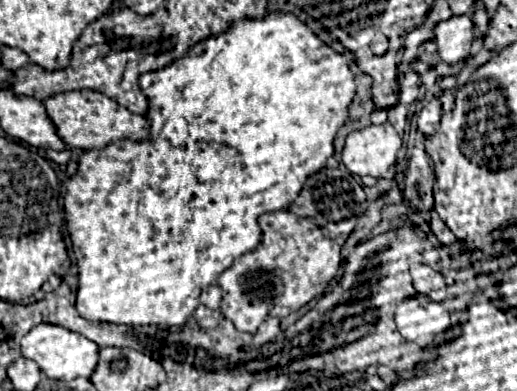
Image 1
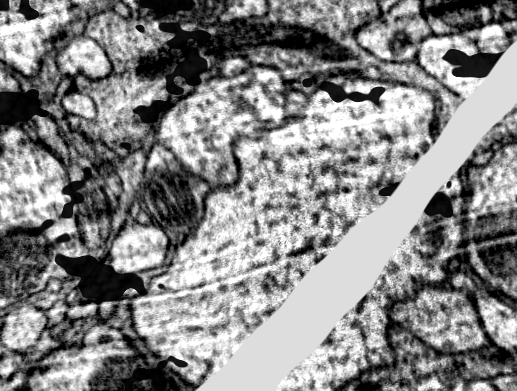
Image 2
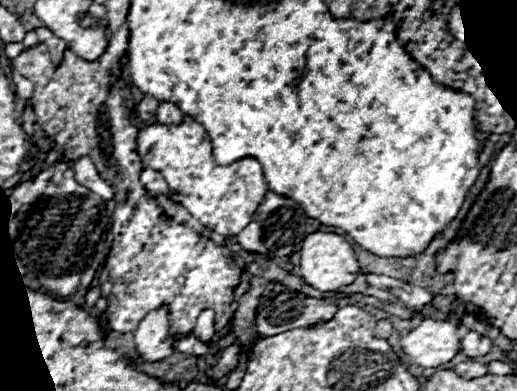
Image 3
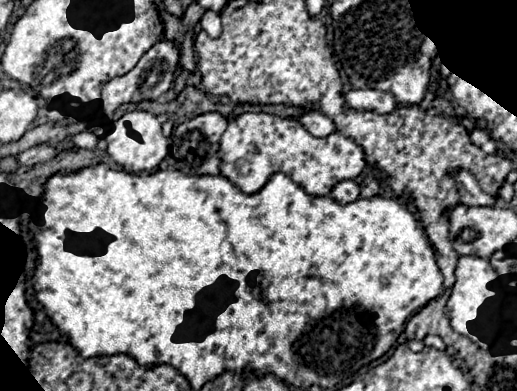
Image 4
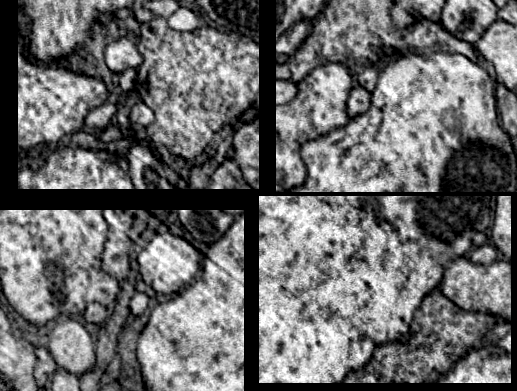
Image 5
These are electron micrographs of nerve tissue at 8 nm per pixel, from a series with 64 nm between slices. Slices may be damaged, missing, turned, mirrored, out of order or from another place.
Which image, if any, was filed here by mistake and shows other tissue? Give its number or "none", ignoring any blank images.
none

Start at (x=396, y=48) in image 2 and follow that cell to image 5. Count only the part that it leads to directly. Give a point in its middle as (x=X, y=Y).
(x=469, y=12)

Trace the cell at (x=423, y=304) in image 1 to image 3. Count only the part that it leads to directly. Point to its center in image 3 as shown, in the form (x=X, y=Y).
(x=153, y=340)

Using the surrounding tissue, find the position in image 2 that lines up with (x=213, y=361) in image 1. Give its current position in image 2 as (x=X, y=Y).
(x=301, y=41)

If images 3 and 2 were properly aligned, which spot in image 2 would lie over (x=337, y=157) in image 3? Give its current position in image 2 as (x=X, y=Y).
(x=233, y=267)

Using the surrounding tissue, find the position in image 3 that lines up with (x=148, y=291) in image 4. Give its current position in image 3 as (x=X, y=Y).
(x=389, y=124)

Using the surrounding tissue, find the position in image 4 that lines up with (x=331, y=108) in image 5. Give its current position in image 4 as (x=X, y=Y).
(x=326, y=173)

